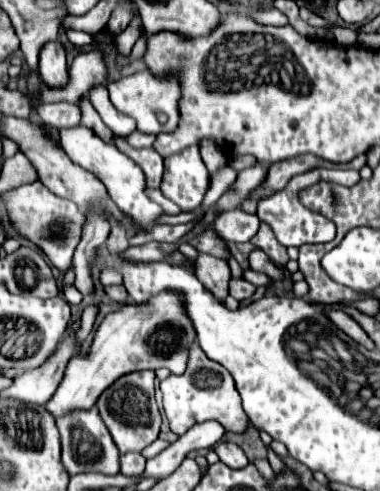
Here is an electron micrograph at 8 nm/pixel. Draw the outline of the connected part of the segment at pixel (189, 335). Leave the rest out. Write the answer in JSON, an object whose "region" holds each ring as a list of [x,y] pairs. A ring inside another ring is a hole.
{"region":[[[161,293],[145,305],[125,305],[109,313],[97,327],[93,343],[85,355],[75,355],[65,369],[65,377],[45,409],[59,419],[79,409],[91,409],[97,397],[121,375],[141,369],[167,367],[171,373],[185,373],[189,347],[195,343],[195,329],[183,311],[181,299],[175,293]]]}

